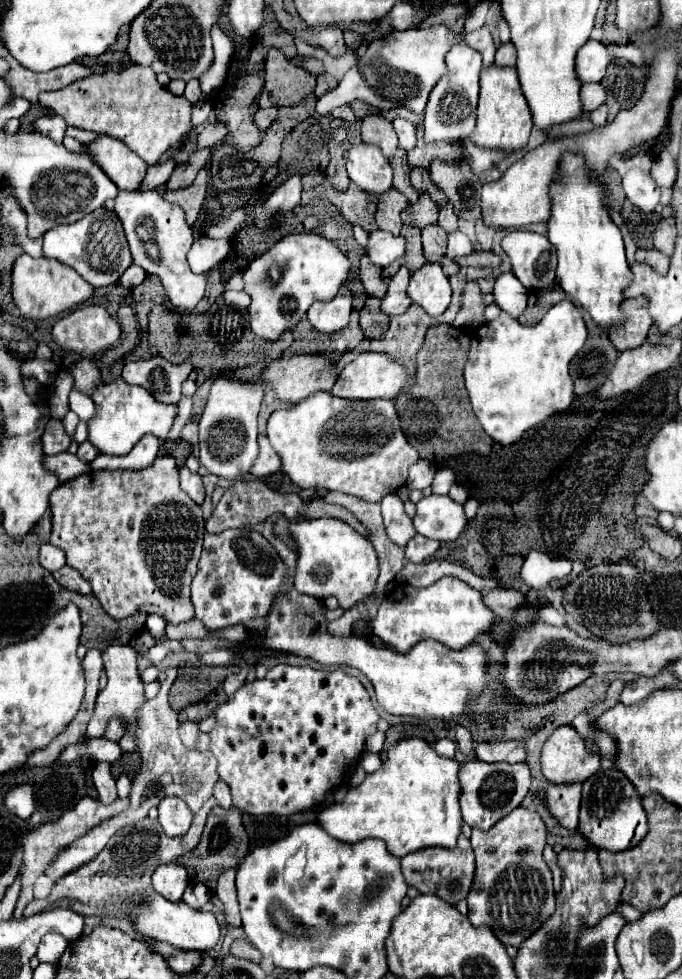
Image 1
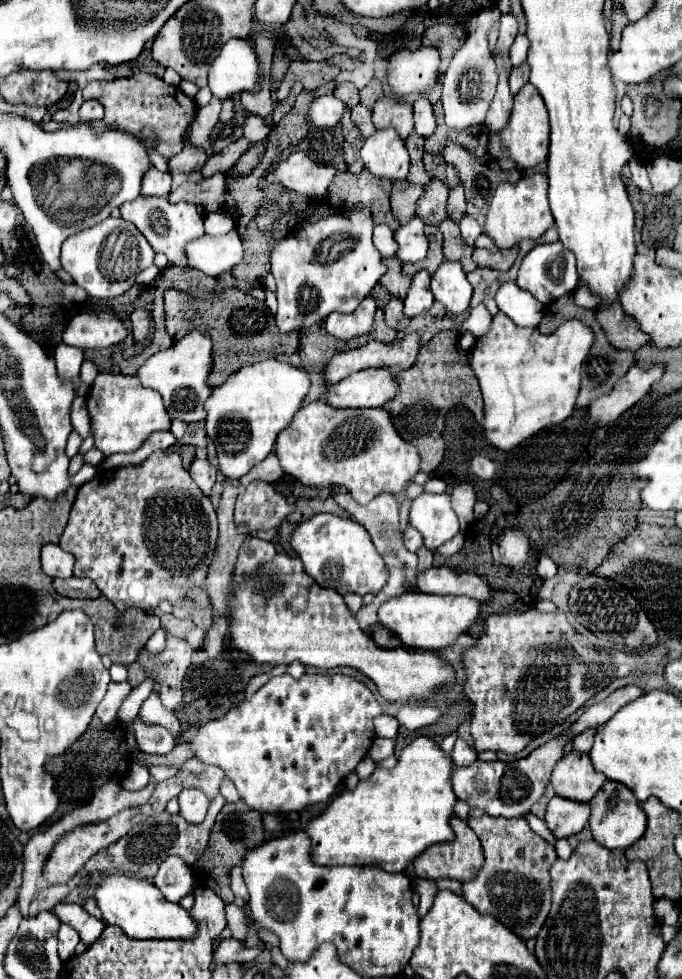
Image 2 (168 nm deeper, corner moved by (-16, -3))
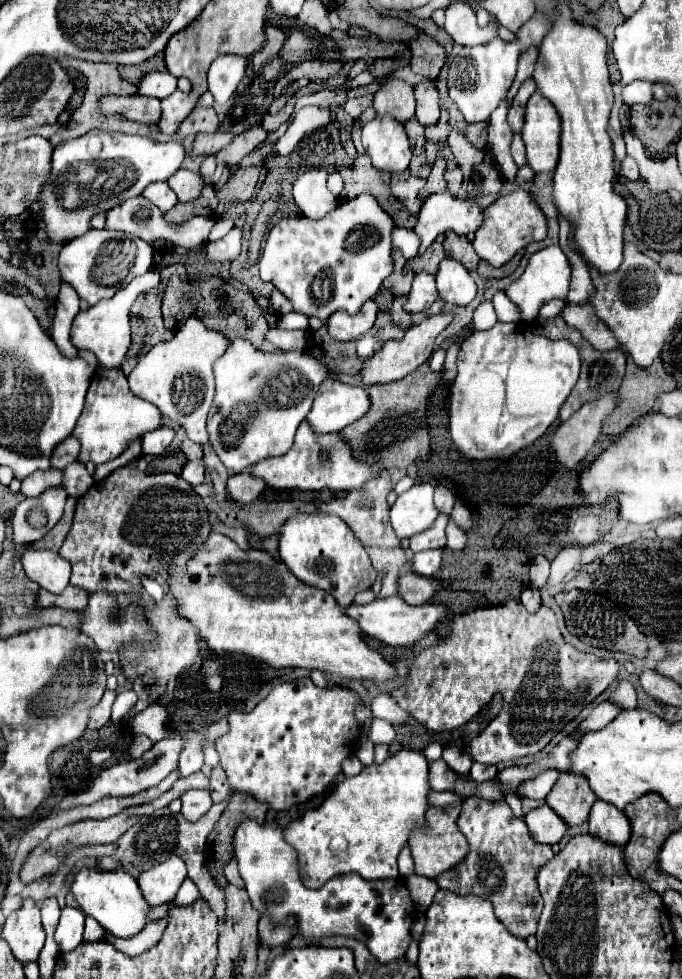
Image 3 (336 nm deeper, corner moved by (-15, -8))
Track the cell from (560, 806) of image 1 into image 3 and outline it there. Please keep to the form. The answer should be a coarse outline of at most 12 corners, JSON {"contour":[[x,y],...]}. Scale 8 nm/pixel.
{"contour":[[549,806],[527,812],[539,844],[557,844],[567,824]]}

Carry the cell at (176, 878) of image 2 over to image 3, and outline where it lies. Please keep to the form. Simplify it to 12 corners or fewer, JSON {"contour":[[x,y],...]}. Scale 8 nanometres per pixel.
{"contour":[[171,856],[137,876],[147,904],[175,898],[185,878],[185,862]]}

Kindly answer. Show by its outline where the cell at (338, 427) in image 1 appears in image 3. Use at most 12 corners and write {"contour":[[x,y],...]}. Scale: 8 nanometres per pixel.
{"contour":[[299,426],[291,450],[251,466],[275,490],[355,490],[379,476],[339,434]]}

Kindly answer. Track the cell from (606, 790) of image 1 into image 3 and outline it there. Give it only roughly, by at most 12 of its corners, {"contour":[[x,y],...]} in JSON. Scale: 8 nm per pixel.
{"contour":[[597,800],[589,834],[617,846],[631,838],[627,816]]}

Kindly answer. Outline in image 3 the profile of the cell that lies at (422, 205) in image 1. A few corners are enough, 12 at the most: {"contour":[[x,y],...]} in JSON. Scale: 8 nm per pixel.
{"contour":[[437,158],[427,178],[427,190],[445,188],[446,160]]}

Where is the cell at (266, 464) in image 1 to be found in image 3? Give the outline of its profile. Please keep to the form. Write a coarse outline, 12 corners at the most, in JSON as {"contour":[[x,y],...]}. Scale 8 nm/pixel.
{"contour":[[233,474],[227,492],[235,502],[249,504],[265,488],[251,474]]}

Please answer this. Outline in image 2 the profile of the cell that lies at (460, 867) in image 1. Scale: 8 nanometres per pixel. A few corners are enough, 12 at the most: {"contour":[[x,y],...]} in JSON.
{"contour":[[458,817],[456,839],[416,859],[422,879],[472,881],[484,865],[480,839]]}

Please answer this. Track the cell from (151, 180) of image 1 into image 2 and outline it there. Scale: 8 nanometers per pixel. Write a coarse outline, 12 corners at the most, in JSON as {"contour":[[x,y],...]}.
{"contour":[[184,147],[168,161],[170,173],[190,173],[206,163],[204,149]]}

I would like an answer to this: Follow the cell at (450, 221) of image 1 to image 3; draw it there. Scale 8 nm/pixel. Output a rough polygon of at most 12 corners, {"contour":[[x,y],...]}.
{"contour":[[461,168],[447,170],[447,188],[455,194],[461,186]]}

